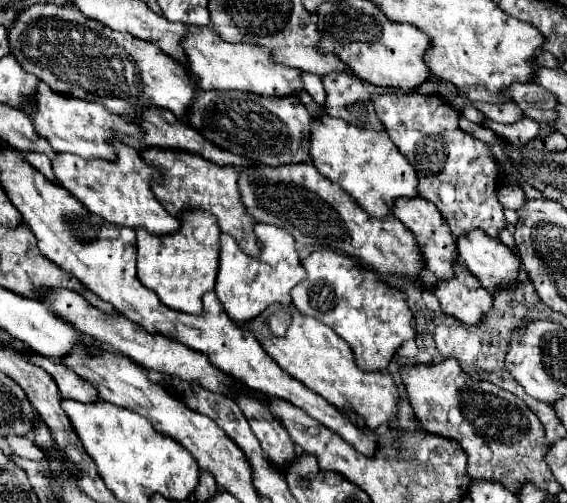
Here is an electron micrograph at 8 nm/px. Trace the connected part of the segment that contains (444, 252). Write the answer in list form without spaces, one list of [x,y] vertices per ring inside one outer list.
[[[415,197],[415,199],[401,199],[397,201],[397,205],[393,207],[393,215],[411,229],[411,233],[417,239],[417,245],[423,253],[423,259],[427,263],[427,269],[431,273],[437,275],[437,279],[441,281],[449,281],[449,277],[453,277],[453,265],[457,263],[457,239],[453,237],[447,221],[441,217],[441,213],[437,213],[435,205],[429,205],[429,201]]]

